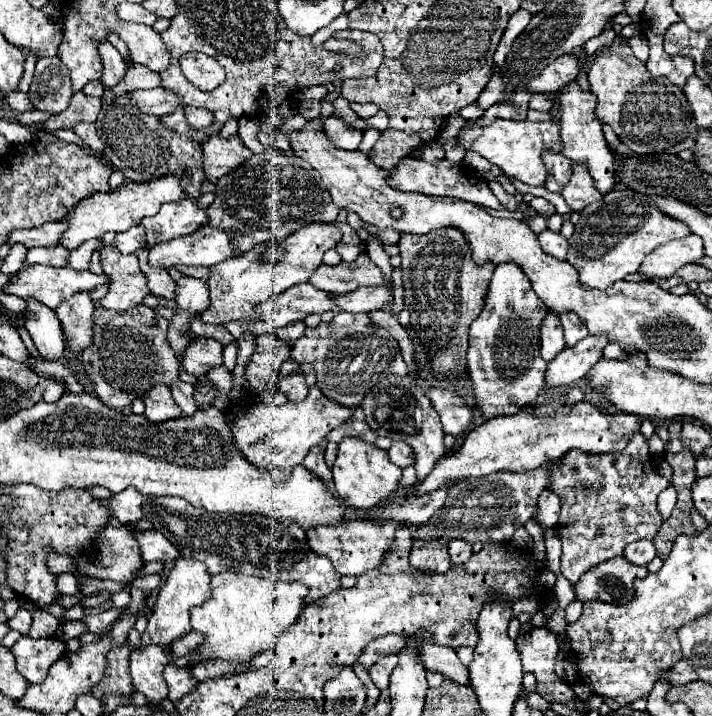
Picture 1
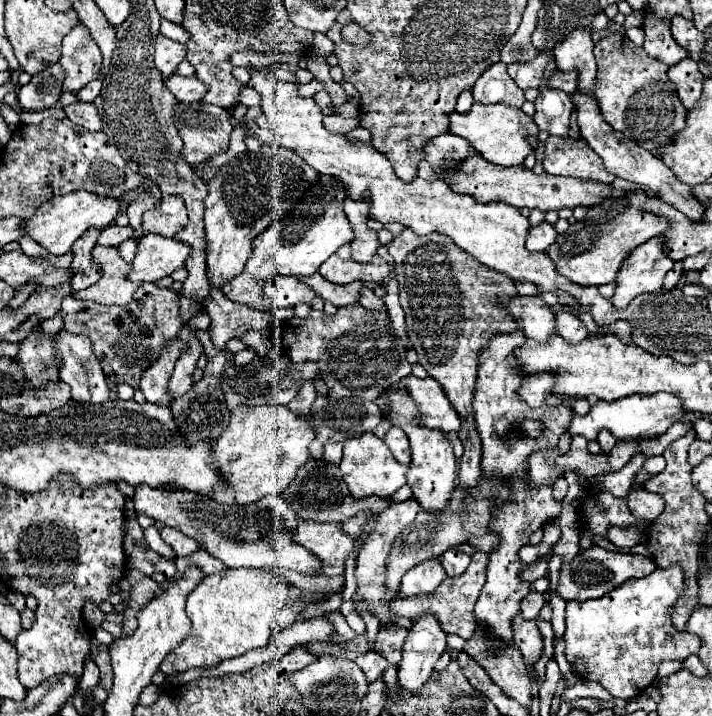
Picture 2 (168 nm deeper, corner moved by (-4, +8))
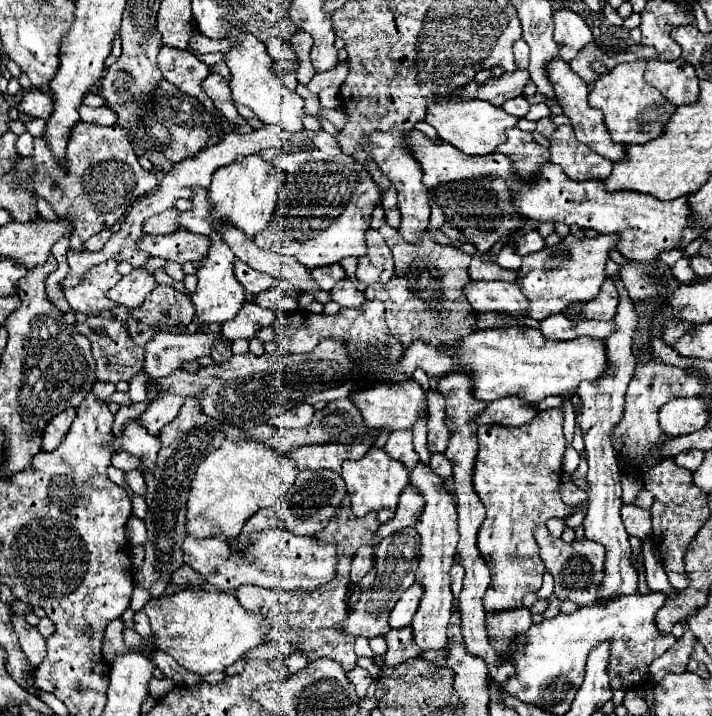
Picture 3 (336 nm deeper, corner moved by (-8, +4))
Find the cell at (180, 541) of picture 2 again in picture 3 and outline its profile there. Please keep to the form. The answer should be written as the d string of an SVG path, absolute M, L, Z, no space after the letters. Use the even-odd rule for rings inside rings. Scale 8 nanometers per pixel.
M267 529L259 535L253 535L253 543L247 547L243 557L235 557L229 549L229 543L221 537L197 539L187 535L183 545L183 561L201 573L211 585L221 591L231 591L241 585L259 585L271 589L309 589L313 591L319 585L329 583L337 573L337 547L321 543L315 537L293 535L287 529Z

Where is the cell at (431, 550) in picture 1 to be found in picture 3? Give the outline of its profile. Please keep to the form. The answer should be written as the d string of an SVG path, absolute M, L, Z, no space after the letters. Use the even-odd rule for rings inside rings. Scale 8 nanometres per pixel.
M419 583L411 585L397 601L397 605L393 607L391 615L389 615L389 625L393 629L397 627L407 627L411 625L411 619L415 615L415 607L419 607L419 599L423 597L423 587Z

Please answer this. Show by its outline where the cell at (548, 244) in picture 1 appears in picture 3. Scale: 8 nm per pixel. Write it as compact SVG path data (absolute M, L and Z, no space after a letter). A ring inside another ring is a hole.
M531 231L527 233L525 237L519 237L515 239L517 241L517 253L519 255L529 255L533 251L541 251L545 247L545 239L539 235L539 231Z

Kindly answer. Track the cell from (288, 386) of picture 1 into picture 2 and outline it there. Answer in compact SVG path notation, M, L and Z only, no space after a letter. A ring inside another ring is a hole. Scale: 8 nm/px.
M303 383L303 385L301 385L301 391L297 393L297 397L295 397L287 407L289 407L291 411L295 411L297 415L309 415L315 397L317 397L317 393L315 393L313 383Z

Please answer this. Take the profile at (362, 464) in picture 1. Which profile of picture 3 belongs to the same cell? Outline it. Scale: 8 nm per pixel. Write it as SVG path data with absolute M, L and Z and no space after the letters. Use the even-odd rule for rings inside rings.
M371 447L361 459L345 461L343 463L343 473L341 473L341 477L345 479L345 485L347 485L349 497L351 497L351 509L357 517L367 515L369 511L379 511L383 507L395 509L401 491L409 483L407 475L409 473L403 467L403 463L389 457L383 447Z

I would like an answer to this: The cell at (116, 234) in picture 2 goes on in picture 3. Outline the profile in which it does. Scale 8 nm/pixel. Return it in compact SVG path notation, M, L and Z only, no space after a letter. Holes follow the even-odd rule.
M101 231L99 235L95 235L95 237L91 237L91 239L87 241L85 249L91 249L91 251L95 251L95 249L97 249L97 251L99 251L99 249L101 249L101 247L107 243L107 239L109 239L111 235L113 235L111 231Z

